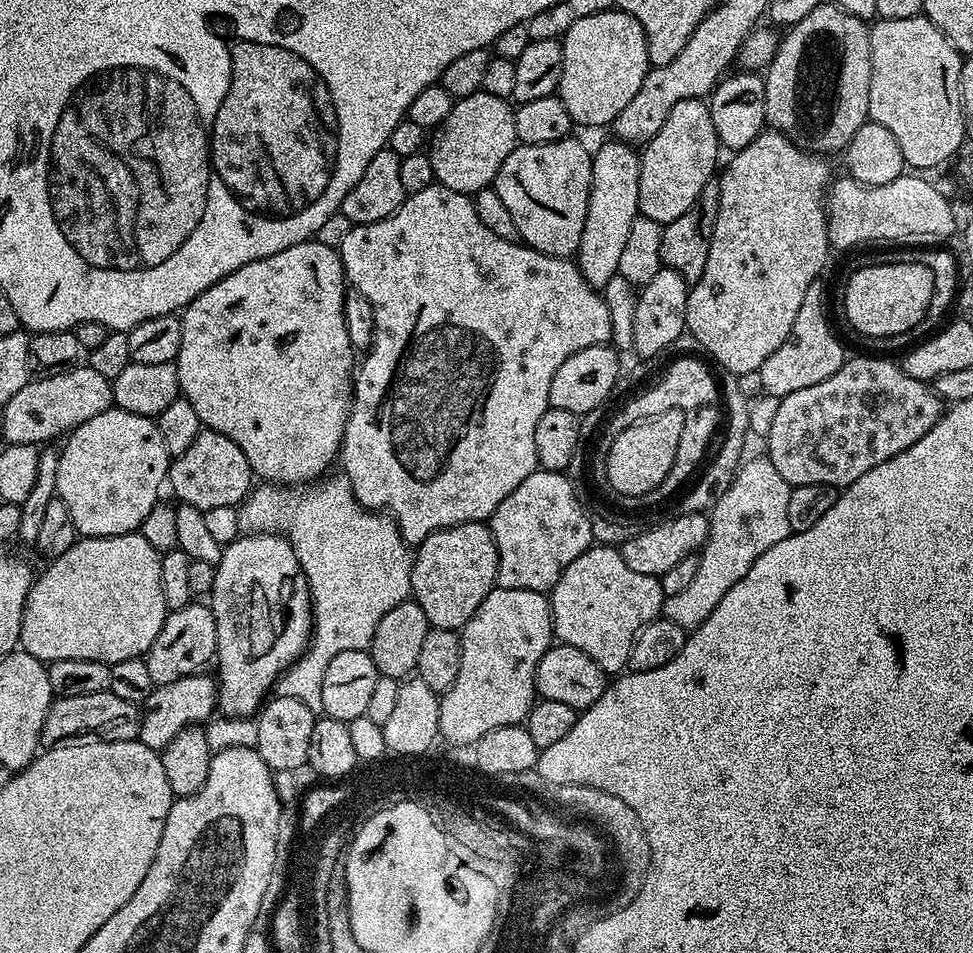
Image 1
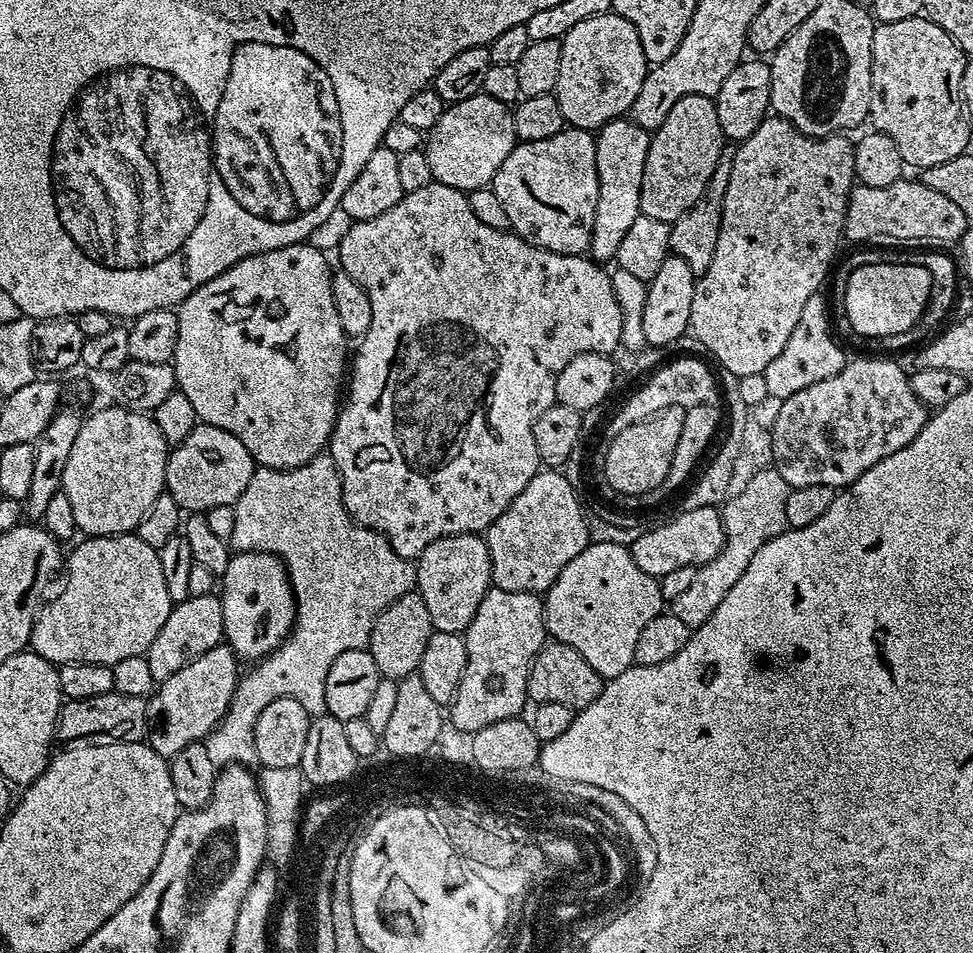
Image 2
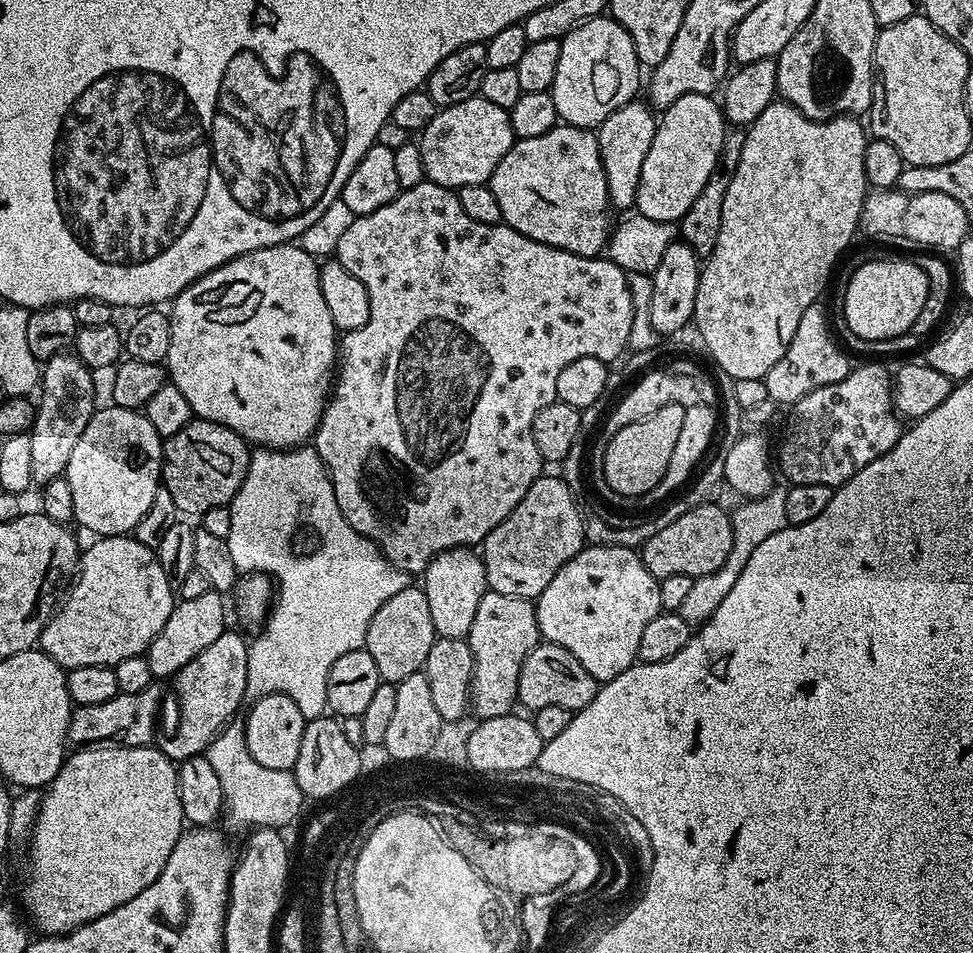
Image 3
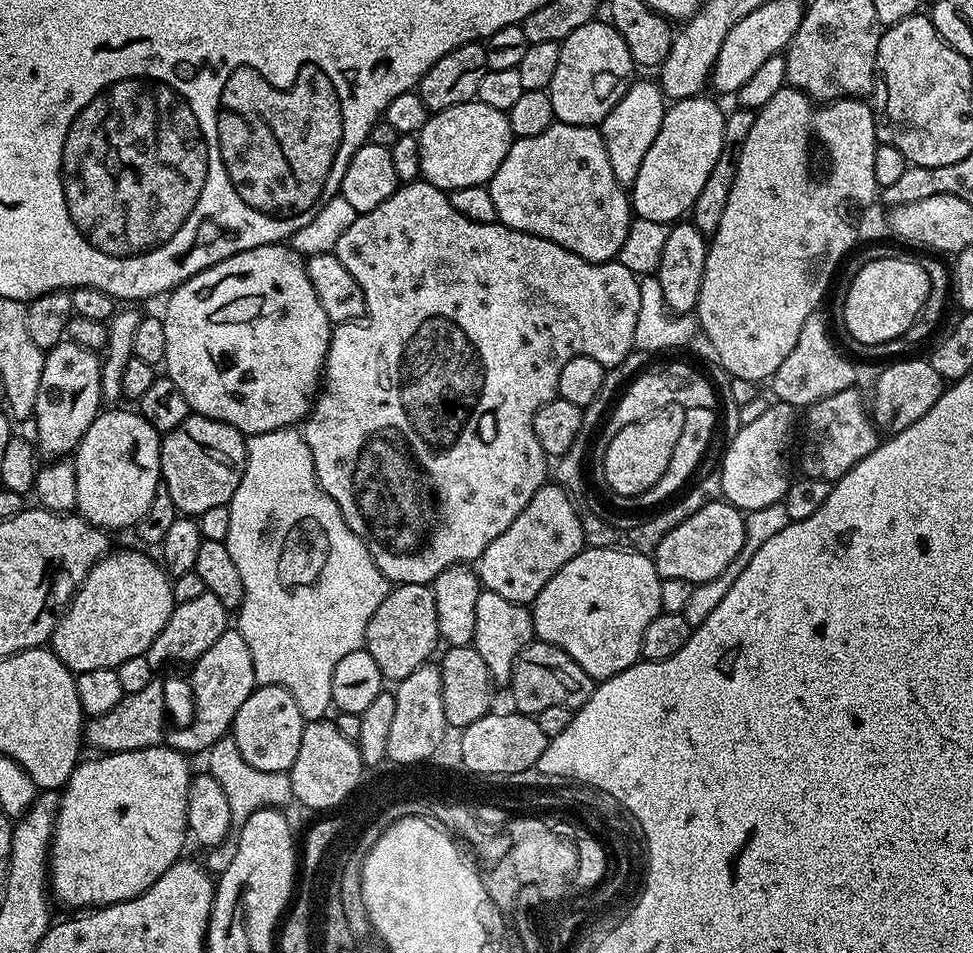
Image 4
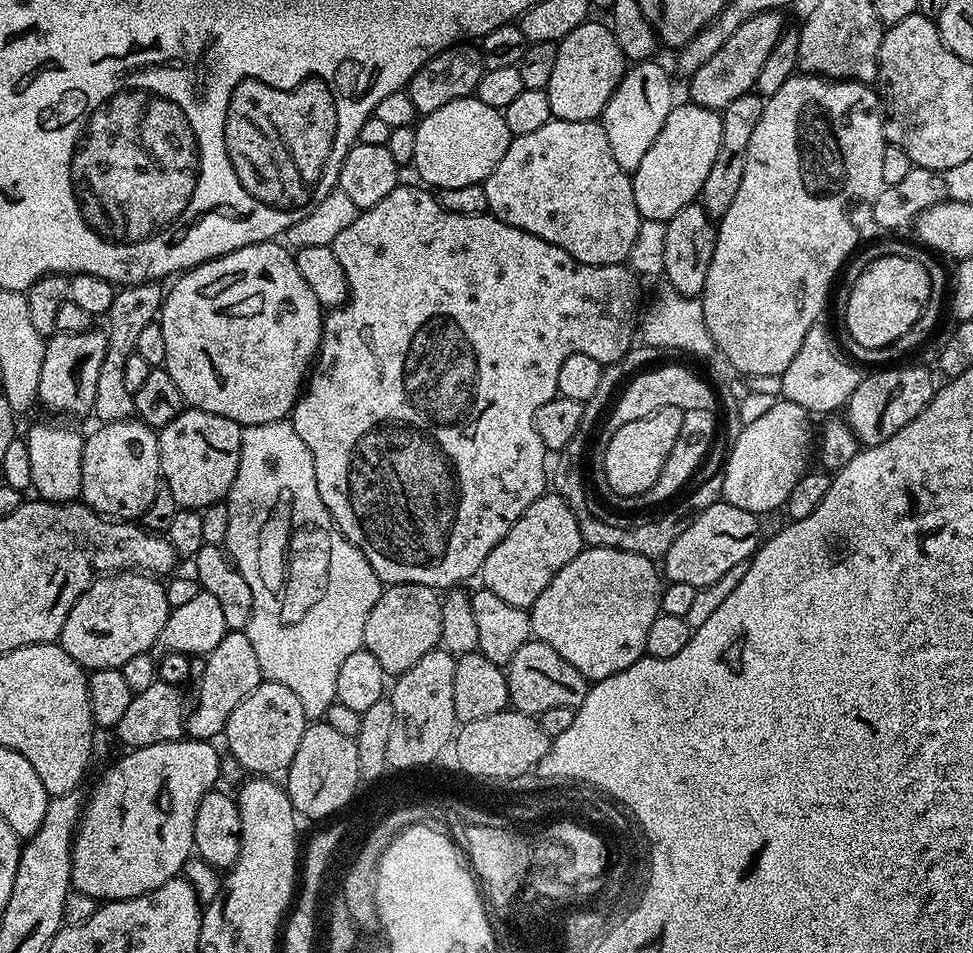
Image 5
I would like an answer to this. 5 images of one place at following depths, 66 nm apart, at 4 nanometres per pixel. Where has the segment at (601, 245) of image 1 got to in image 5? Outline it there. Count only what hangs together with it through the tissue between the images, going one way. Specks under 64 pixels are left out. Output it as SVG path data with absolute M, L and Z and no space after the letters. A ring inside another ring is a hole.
M655 59L633 63L604 107L602 123L606 142L610 142L610 154L614 154L614 162L629 174L638 170L638 162L642 162L646 150L654 146L654 138L662 134L662 126L666 126L666 118L674 106L672 80L667 70L656 63Z

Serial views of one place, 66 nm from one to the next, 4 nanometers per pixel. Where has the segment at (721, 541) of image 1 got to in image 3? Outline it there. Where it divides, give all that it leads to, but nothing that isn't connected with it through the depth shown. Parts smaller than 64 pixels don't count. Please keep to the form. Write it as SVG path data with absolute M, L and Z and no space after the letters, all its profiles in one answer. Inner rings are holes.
M773 487L764 496L745 499L743 503L744 505L737 512L731 513L734 542L730 546L730 554L726 554L726 562L722 562L722 566L718 566L718 570L714 570L714 574L695 577L686 599L683 600L682 606L678 610L682 622L686 622L694 630L699 629L701 624L705 624L714 614L714 610L718 610L719 604L726 599L726 594L730 594L734 582L738 582L738 574L742 574L746 562L750 562L750 554L754 554L754 550L758 550L758 545L766 542L766 538L770 538L770 534L778 534L778 530L787 528L789 525L786 518L786 491L783 487Z

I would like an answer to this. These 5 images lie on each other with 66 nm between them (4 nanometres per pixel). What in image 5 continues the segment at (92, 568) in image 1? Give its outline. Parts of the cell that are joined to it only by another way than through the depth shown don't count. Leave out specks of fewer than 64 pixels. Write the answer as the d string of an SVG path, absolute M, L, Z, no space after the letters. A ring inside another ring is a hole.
M125 570L101 576L74 602L60 631L59 646L86 670L120 669L134 654L151 653L169 614L166 587L151 574Z

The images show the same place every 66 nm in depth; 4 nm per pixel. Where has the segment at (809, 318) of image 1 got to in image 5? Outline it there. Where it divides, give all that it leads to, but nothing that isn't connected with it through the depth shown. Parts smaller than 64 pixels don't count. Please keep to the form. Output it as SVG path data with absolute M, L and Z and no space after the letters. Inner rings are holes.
M817 326L808 331L806 338L802 338L798 354L794 354L790 366L786 366L786 370L778 377L778 392L783 399L804 407L809 414L836 414L839 408L841 411L847 405L850 394L858 390L861 378L861 369L849 359L845 349L836 345L835 338L823 326Z

